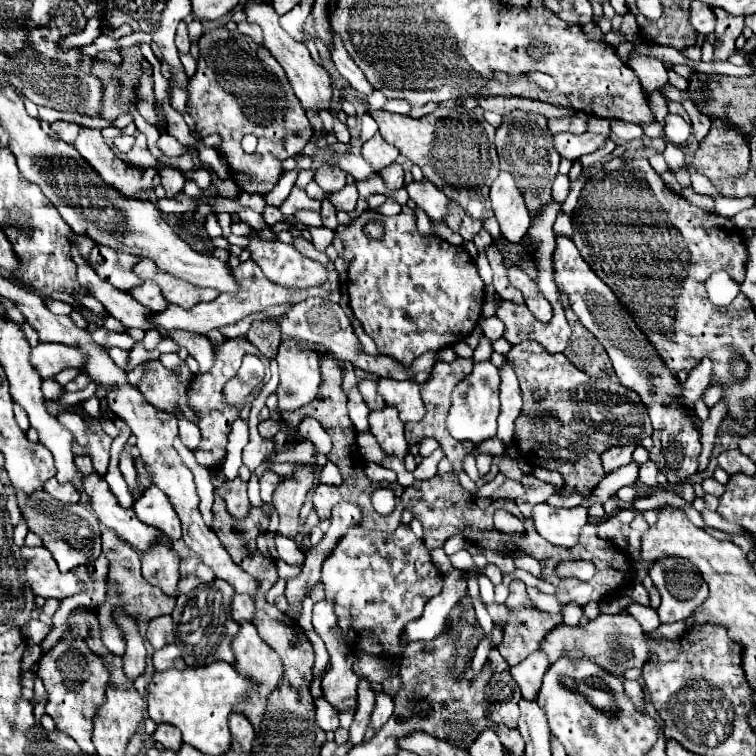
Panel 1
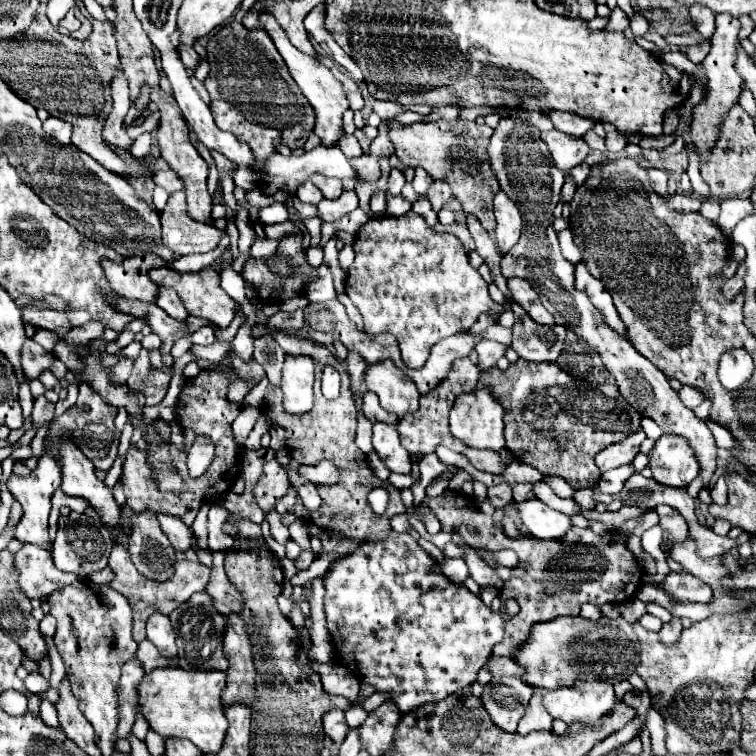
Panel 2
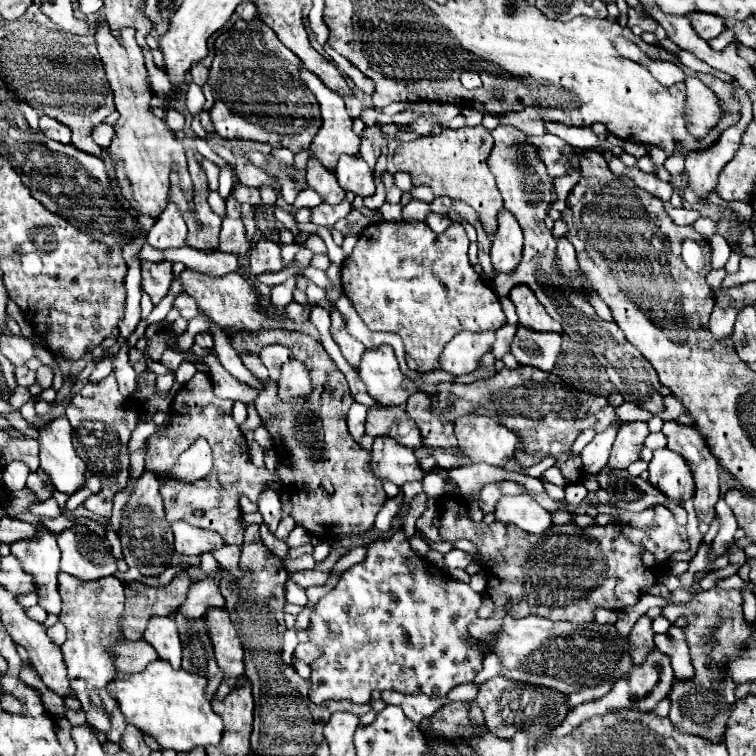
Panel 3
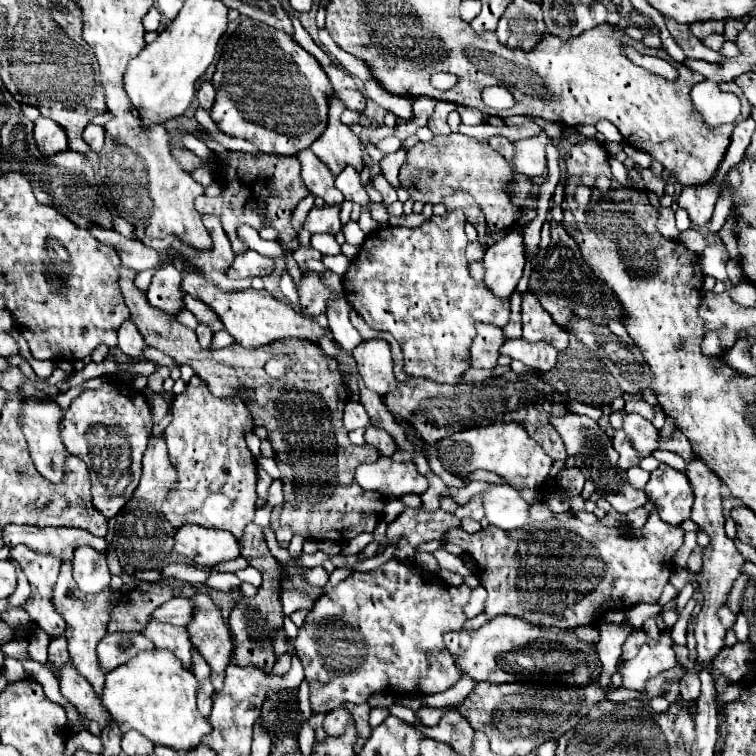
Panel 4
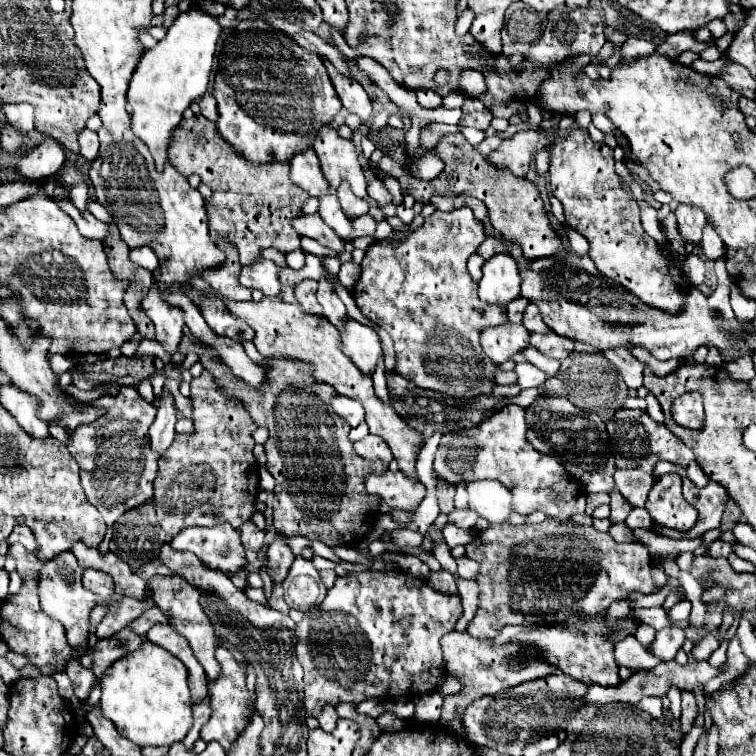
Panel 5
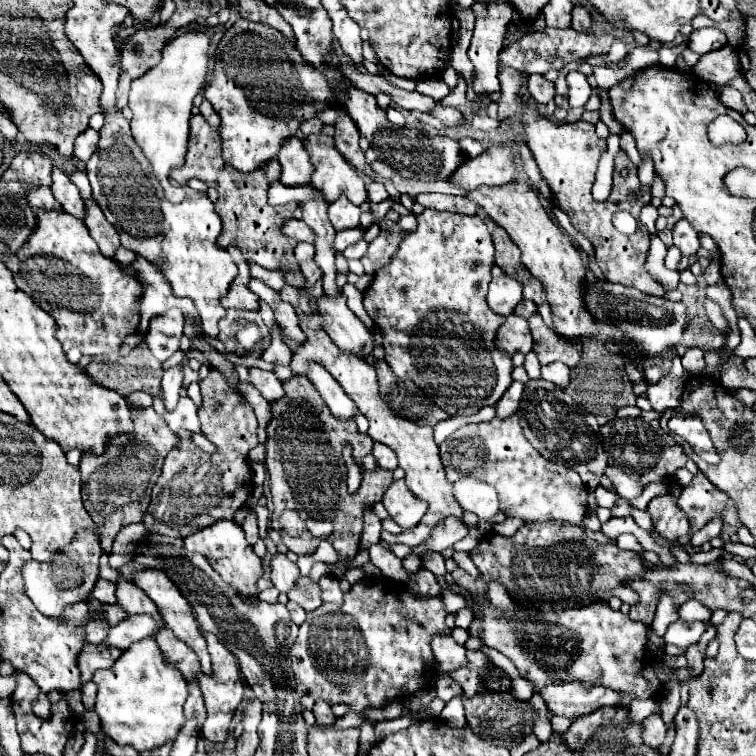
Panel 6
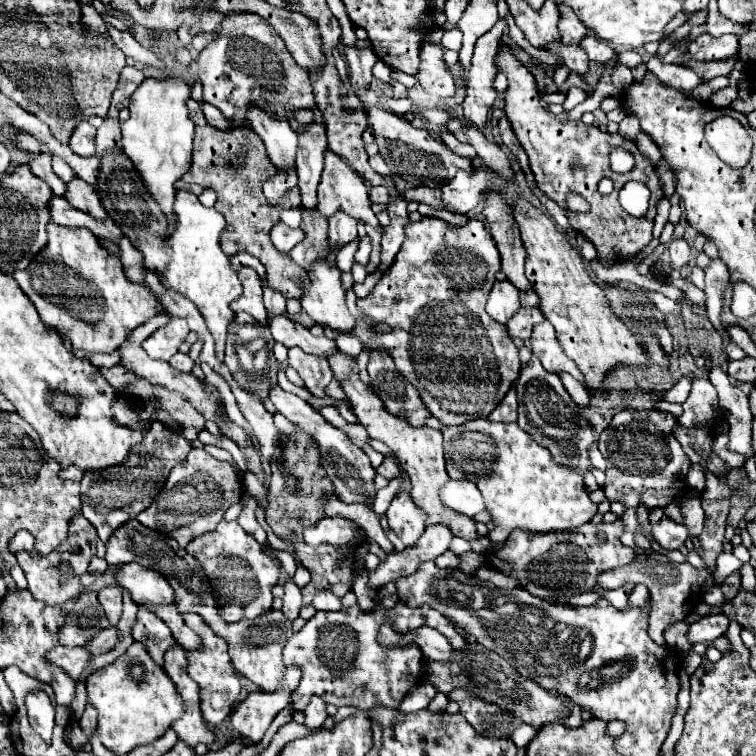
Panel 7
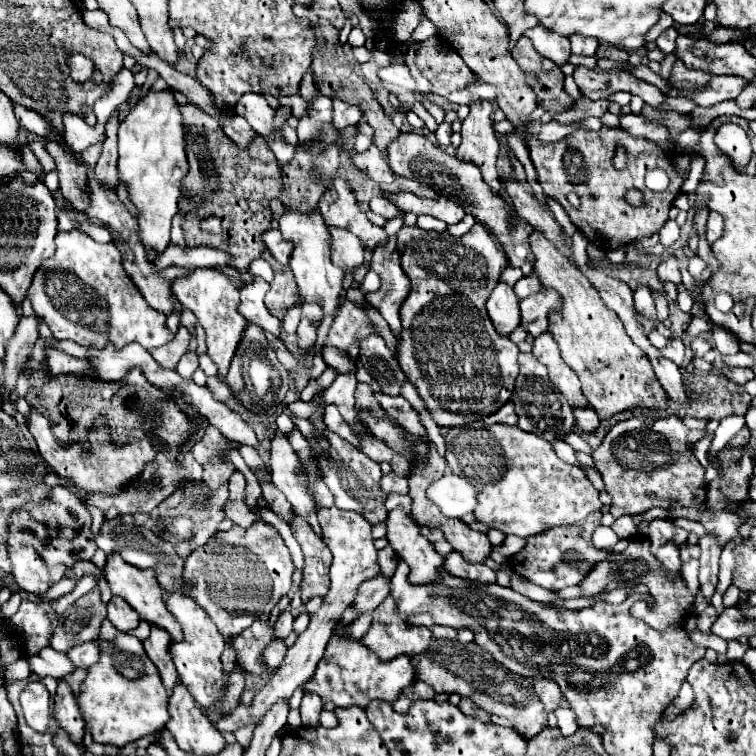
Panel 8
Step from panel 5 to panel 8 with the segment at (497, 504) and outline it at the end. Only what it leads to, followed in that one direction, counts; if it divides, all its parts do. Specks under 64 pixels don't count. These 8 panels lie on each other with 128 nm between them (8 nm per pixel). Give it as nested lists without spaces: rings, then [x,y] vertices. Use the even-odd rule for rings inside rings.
[[[446,472],[428,488],[428,498],[448,518],[462,518],[464,514],[470,514],[478,504],[476,488],[452,472]]]

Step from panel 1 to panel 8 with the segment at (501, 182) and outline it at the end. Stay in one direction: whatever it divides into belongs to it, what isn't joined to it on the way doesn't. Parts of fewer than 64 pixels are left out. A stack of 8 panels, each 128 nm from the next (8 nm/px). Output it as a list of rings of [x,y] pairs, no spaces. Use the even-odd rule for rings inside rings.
[[[500,282],[492,290],[492,294],[490,294],[488,302],[486,302],[486,310],[488,310],[488,316],[490,316],[492,324],[494,324],[494,328],[502,336],[508,336],[518,326],[518,322],[520,322],[518,304],[520,304],[520,300],[518,300],[518,296],[514,294],[514,290],[508,284]]]

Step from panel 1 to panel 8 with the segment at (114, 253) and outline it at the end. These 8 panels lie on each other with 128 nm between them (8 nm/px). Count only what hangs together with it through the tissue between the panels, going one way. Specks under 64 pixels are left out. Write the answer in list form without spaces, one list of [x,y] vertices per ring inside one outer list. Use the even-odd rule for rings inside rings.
[[[180,326],[178,332],[174,334],[174,338],[168,344],[164,344],[160,348],[152,348],[150,354],[154,356],[154,360],[160,366],[164,366],[164,368],[176,368],[178,360],[182,358],[182,354],[188,348],[188,342],[190,342],[190,334],[188,334],[188,330],[184,326]]]

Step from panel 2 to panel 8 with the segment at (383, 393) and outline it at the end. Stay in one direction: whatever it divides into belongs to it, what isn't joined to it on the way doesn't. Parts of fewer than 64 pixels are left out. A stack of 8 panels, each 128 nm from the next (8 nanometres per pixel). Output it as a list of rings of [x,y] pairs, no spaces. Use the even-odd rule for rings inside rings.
[[[286,210],[280,218],[280,230],[284,238],[294,240],[296,248],[290,258],[290,268],[294,272],[294,280],[298,284],[300,296],[304,302],[318,302],[322,312],[328,316],[338,316],[342,292],[344,292],[344,272],[340,266],[334,266],[330,260],[330,244],[328,244],[328,226],[324,224],[320,212],[292,212]]]

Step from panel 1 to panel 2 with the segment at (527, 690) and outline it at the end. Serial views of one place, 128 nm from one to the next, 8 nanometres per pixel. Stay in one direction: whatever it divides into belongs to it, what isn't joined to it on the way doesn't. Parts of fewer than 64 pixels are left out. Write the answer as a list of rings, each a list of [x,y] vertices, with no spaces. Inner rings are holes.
[[[492,654],[490,672],[492,672],[492,676],[516,676],[522,682],[526,682],[526,668],[510,658],[502,658],[502,656]],[[531,686],[531,688],[533,689],[533,696],[516,730],[522,735],[533,731],[551,730],[554,720],[542,703],[542,689],[535,686]]]

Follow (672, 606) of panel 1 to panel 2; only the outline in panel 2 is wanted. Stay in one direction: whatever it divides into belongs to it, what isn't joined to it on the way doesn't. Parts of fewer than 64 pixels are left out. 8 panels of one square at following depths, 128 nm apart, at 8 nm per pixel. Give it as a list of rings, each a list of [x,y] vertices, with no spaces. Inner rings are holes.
[[[670,572],[662,582],[664,592],[668,592],[674,600],[686,602],[708,602],[712,598],[712,590],[702,580],[694,578],[690,572]],[[672,618],[670,622],[662,624],[662,630],[658,632],[658,636],[660,636],[660,640],[664,640],[664,644],[674,644],[676,636],[680,636],[680,632],[682,632],[680,618]]]

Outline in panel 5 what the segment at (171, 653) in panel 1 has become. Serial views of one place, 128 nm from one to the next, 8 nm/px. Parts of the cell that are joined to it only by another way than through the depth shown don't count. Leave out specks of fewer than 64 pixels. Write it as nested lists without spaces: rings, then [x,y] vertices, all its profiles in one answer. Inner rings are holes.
[[[130,628],[120,630],[116,636],[98,640],[94,646],[94,676],[102,678],[108,666],[112,666],[122,656],[128,656],[130,652],[138,650],[144,644],[144,636],[132,632]]]

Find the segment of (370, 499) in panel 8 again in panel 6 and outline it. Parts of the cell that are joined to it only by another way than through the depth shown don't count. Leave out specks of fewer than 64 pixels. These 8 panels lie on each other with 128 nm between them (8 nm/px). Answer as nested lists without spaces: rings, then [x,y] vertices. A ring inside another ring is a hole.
[[[250,368],[248,374],[252,386],[266,398],[266,400],[280,400],[284,396],[282,390],[282,382],[268,370],[260,370],[260,368]],[[344,448],[344,462],[346,462],[346,466],[348,466],[348,492],[356,492],[356,488],[360,486],[360,466],[352,460],[352,456],[350,456],[350,450],[352,448]]]

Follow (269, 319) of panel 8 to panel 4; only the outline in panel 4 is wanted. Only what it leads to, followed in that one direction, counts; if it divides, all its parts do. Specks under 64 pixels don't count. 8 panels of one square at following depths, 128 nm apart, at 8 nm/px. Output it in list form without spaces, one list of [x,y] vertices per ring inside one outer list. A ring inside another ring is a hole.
[[[204,216],[204,226],[212,238],[212,248],[208,250],[198,250],[198,248],[192,248],[190,244],[184,244],[179,239],[176,239],[169,249],[176,250],[176,252],[182,252],[194,266],[198,266],[204,274],[206,280],[212,280],[218,288],[224,288],[224,290],[246,290],[250,286],[250,280],[248,282],[240,282],[240,280],[228,280],[224,276],[228,264],[232,264],[232,248],[230,248],[230,240],[220,224],[220,218],[216,216]],[[156,268],[139,272],[134,280],[134,284],[140,290],[142,290],[143,292],[146,292],[151,283],[151,280],[155,271],[156,271]]]

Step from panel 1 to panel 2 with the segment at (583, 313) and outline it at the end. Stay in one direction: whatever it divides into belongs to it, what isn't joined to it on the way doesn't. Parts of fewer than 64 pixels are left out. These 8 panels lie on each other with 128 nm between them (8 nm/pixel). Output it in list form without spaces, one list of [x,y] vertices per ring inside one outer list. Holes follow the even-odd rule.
[[[582,262],[576,264],[574,274],[576,274],[576,290],[584,292],[584,294],[590,298],[590,302],[602,312],[604,322],[606,322],[616,334],[620,334],[624,340],[628,340],[626,326],[624,326],[624,322],[620,320],[620,314],[618,314],[618,310],[614,308],[612,296],[610,296],[610,292],[604,288],[604,284],[602,284],[598,278],[594,278],[594,276],[586,270],[586,266],[584,266]],[[662,434],[650,450],[648,458],[652,478],[666,486],[686,488],[700,472],[692,446],[686,438],[676,434]]]

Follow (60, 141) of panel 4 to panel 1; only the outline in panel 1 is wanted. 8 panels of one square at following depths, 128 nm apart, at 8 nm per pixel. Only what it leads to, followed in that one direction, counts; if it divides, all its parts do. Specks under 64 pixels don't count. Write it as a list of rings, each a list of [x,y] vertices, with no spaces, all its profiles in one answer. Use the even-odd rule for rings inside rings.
[[[54,122],[52,130],[60,136],[60,140],[74,142],[76,136],[78,136],[78,132],[80,132],[80,126],[74,124],[74,122]]]

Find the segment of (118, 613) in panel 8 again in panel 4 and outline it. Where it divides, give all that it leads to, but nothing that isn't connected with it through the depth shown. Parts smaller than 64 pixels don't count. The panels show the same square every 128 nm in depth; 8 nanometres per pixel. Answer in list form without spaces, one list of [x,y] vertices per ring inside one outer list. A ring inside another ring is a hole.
[[[78,546],[72,558],[72,576],[78,588],[86,594],[96,594],[110,586],[110,570],[106,564],[106,556],[102,556],[92,546]]]

